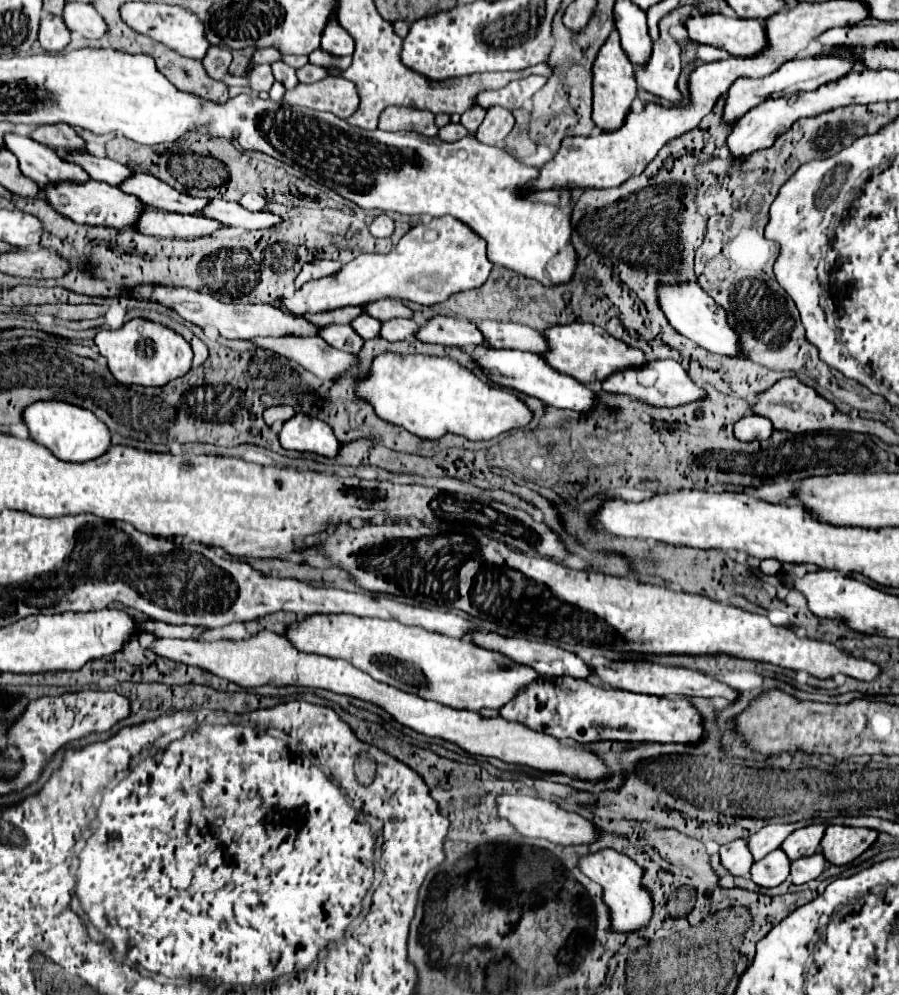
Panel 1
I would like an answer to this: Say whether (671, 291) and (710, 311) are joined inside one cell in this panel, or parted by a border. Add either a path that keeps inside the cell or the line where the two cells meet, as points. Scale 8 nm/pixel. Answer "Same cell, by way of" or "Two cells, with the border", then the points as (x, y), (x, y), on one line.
Same cell, by way of (674, 296)

